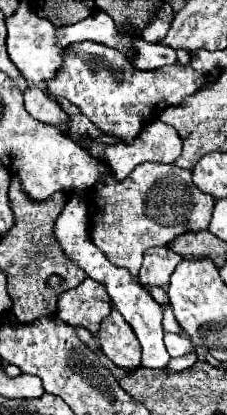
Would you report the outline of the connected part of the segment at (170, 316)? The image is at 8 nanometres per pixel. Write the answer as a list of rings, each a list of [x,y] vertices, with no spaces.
[[[162,305],[162,313],[164,313],[164,319],[162,319],[162,327],[164,331],[174,331],[174,333],[182,333],[182,327],[178,325],[170,305]]]

